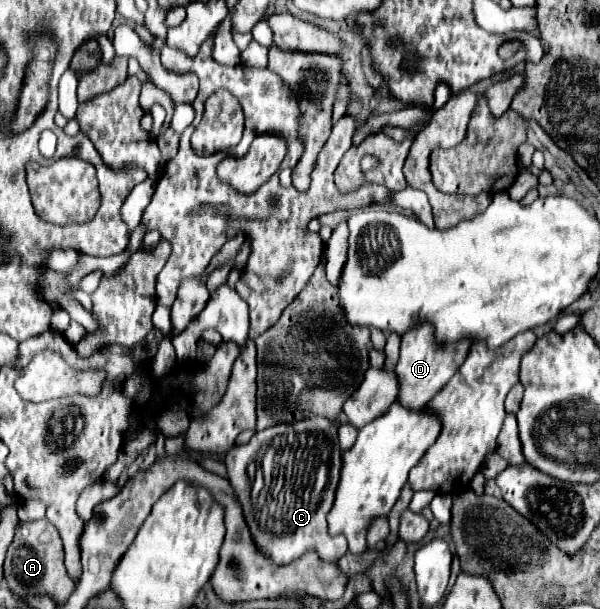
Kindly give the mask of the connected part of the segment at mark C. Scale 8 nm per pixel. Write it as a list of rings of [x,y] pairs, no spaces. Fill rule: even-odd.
[[[312,416],[300,422],[292,422],[292,424],[276,424],[272,428],[260,430],[256,432],[248,444],[244,446],[234,446],[228,456],[226,456],[226,468],[228,468],[228,480],[242,504],[244,516],[246,516],[246,524],[250,528],[252,540],[256,544],[256,548],[264,554],[270,556],[276,564],[288,564],[296,558],[300,558],[306,552],[318,552],[318,556],[322,556],[322,560],[334,560],[338,562],[344,554],[346,554],[346,538],[344,536],[330,536],[326,530],[326,514],[332,508],[334,502],[334,492],[340,480],[340,444],[338,444],[338,422],[326,420],[322,416]],[[262,456],[264,460],[274,460],[272,464],[272,474],[264,472],[264,488],[260,490],[258,498],[252,498],[252,484],[248,478],[248,458],[258,458]]]

